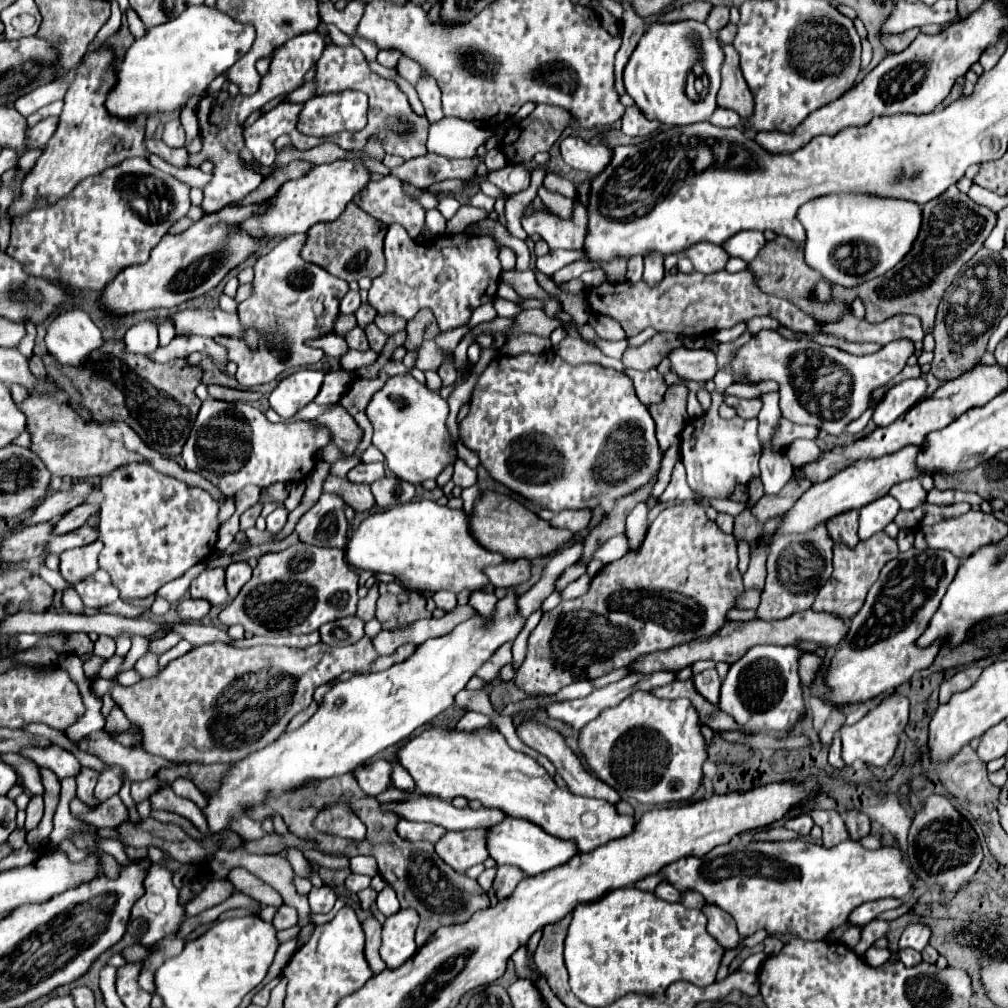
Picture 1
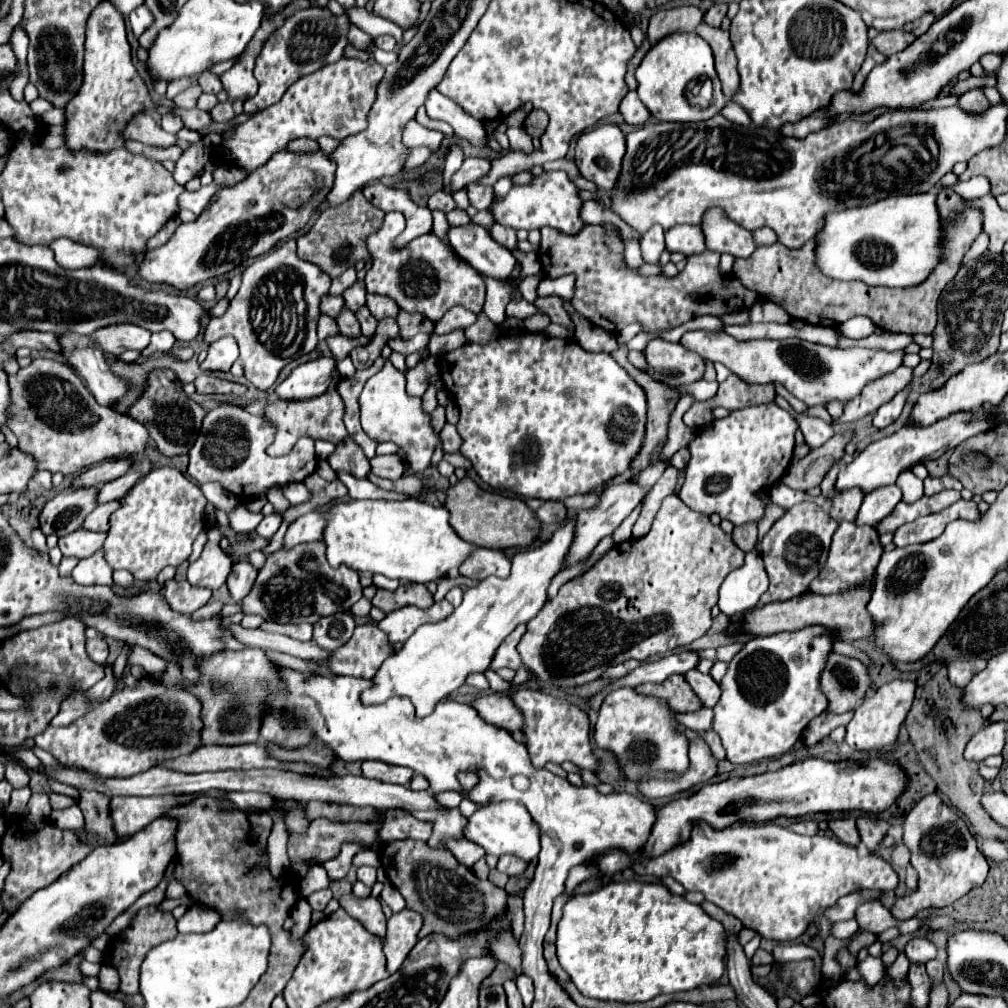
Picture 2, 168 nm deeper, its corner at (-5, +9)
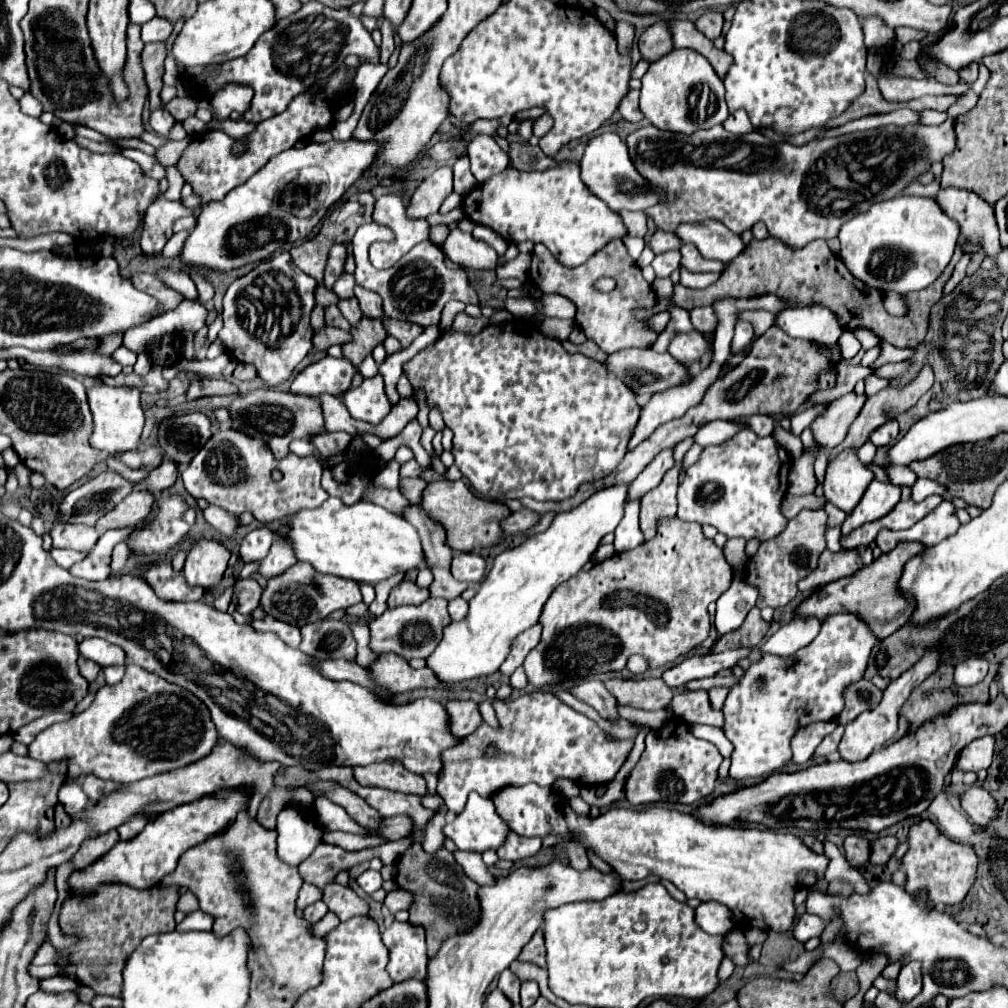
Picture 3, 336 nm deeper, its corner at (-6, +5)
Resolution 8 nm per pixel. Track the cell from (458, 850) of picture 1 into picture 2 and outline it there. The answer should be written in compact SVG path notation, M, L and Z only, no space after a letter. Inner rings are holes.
M458 809L448 811L412 811L414 817L422 821L432 821L434 831L428 839L430 847L446 849L448 839L464 839L464 823L468 821Z

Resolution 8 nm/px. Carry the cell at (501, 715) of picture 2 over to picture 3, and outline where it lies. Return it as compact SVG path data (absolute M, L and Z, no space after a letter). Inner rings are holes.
M449 701L445 705L453 737L461 739L471 735L481 725L481 715L475 701Z

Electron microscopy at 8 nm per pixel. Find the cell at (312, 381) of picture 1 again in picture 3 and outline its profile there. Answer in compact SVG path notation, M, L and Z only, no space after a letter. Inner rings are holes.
M327 355L317 363L307 365L291 383L291 391L311 397L317 397L321 393L339 395L351 387L355 373L357 367L351 365L347 359L335 359Z

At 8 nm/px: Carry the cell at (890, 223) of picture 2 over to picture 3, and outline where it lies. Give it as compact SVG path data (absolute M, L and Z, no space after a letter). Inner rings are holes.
M899 195L875 203L869 211L855 215L841 227L839 257L851 275L865 285L907 295L925 289L943 273L953 257L957 239L957 221L949 219L935 199Z

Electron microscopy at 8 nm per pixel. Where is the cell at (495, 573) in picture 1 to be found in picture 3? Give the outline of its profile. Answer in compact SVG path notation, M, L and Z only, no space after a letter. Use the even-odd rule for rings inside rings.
M453 553L451 575L457 581L479 583L485 575L485 561L477 553Z

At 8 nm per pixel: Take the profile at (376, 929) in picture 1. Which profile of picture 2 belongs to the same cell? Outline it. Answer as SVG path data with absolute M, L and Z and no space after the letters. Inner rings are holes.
M348 895L348 897L342 897L338 901L354 919L362 921L362 925L370 933L374 933L378 937L386 935L386 917L382 913L382 905L378 899L374 899L374 897L358 899L354 895Z

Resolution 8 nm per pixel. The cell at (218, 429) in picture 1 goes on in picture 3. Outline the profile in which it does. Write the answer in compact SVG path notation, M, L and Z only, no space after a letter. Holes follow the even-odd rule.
M223 429L205 443L181 477L185 489L195 499L201 497L231 515L251 511L257 521L273 523L293 515L301 507L317 507L329 497L321 487L321 471L321 465L313 457L289 453L285 459L275 459L265 441L247 437L235 429Z

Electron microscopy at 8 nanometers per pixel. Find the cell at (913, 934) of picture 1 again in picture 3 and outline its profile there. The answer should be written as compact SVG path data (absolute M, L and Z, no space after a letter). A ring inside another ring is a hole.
M909 963L907 967L901 969L897 977L897 989L895 997L899 1003L909 1003L915 995L921 993L921 971L919 963Z

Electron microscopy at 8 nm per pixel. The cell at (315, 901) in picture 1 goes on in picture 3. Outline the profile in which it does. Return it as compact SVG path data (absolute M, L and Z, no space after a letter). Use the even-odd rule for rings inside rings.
M317 901L317 903L309 905L309 907L305 907L305 911L303 911L303 919L309 921L309 923L317 923L317 921L323 919L325 913L327 913L325 903L323 903L323 901Z

